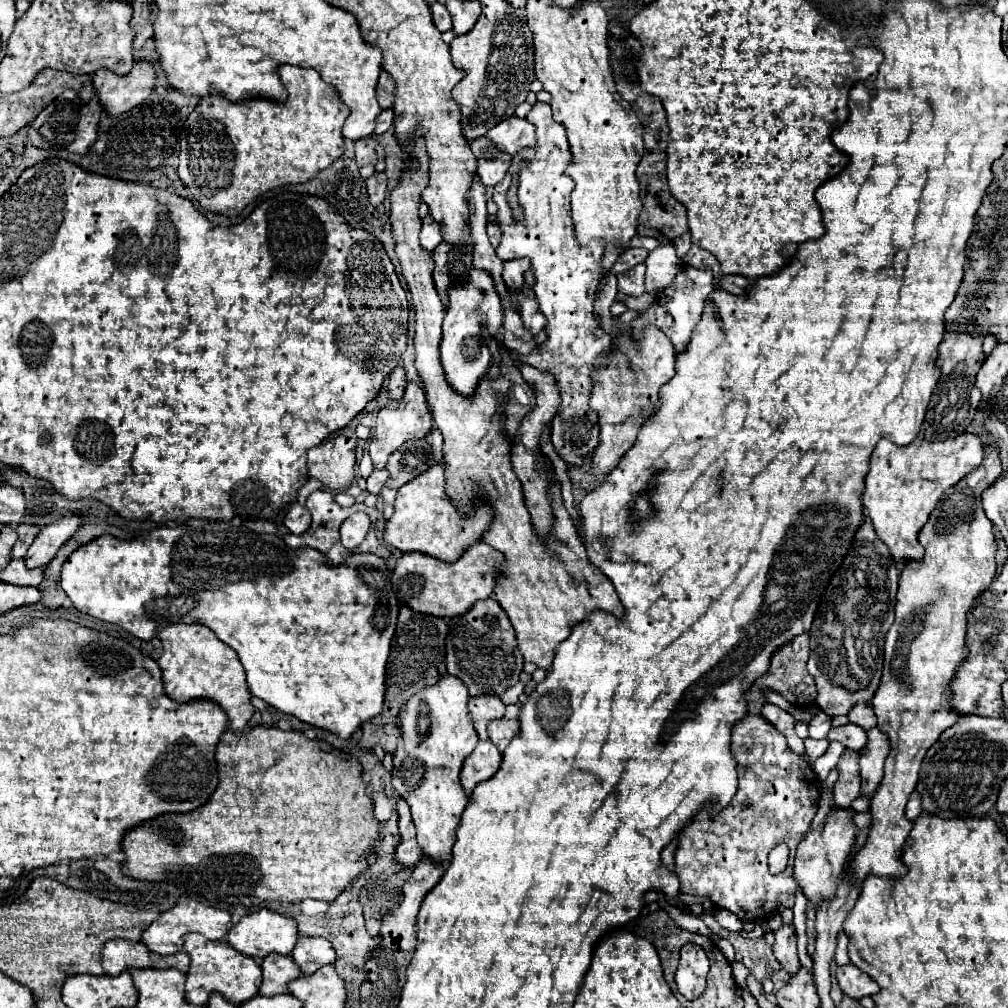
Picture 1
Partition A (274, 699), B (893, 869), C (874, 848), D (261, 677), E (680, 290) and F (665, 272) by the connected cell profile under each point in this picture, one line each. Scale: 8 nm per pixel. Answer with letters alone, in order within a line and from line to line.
A D
B C
E
F

